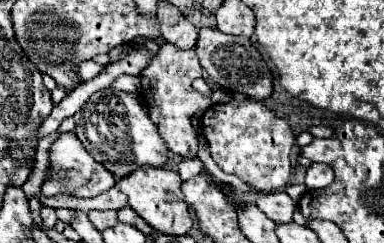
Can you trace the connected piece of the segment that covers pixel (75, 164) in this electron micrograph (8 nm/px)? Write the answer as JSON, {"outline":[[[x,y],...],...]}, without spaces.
{"outline":[[[74,133],[60,135],[60,139],[52,145],[50,175],[42,185],[44,195],[68,193],[68,195],[76,195],[76,197],[96,197],[114,185],[116,185],[114,175],[106,173],[106,169],[102,169],[102,165],[98,165],[98,161],[94,161],[90,157],[90,153],[86,153],[86,149],[82,149],[82,145],[80,145],[78,137],[74,137]]]}

